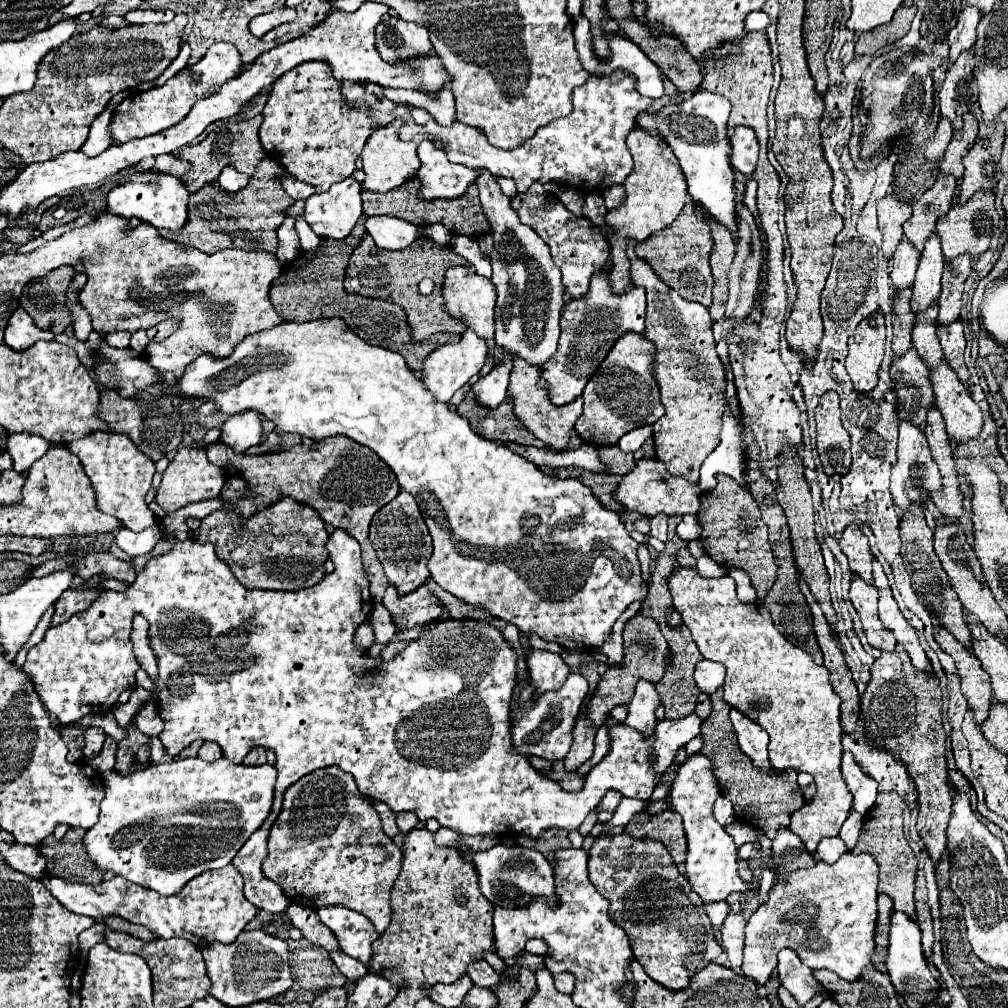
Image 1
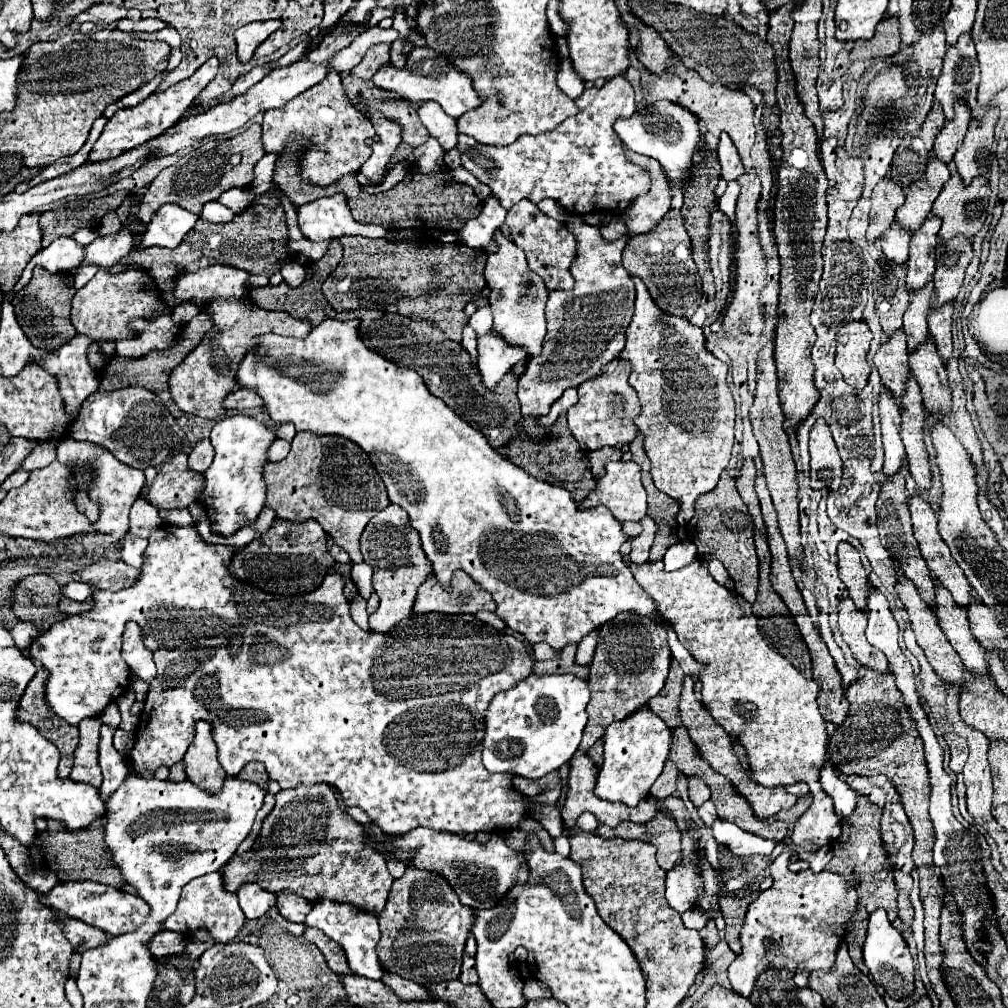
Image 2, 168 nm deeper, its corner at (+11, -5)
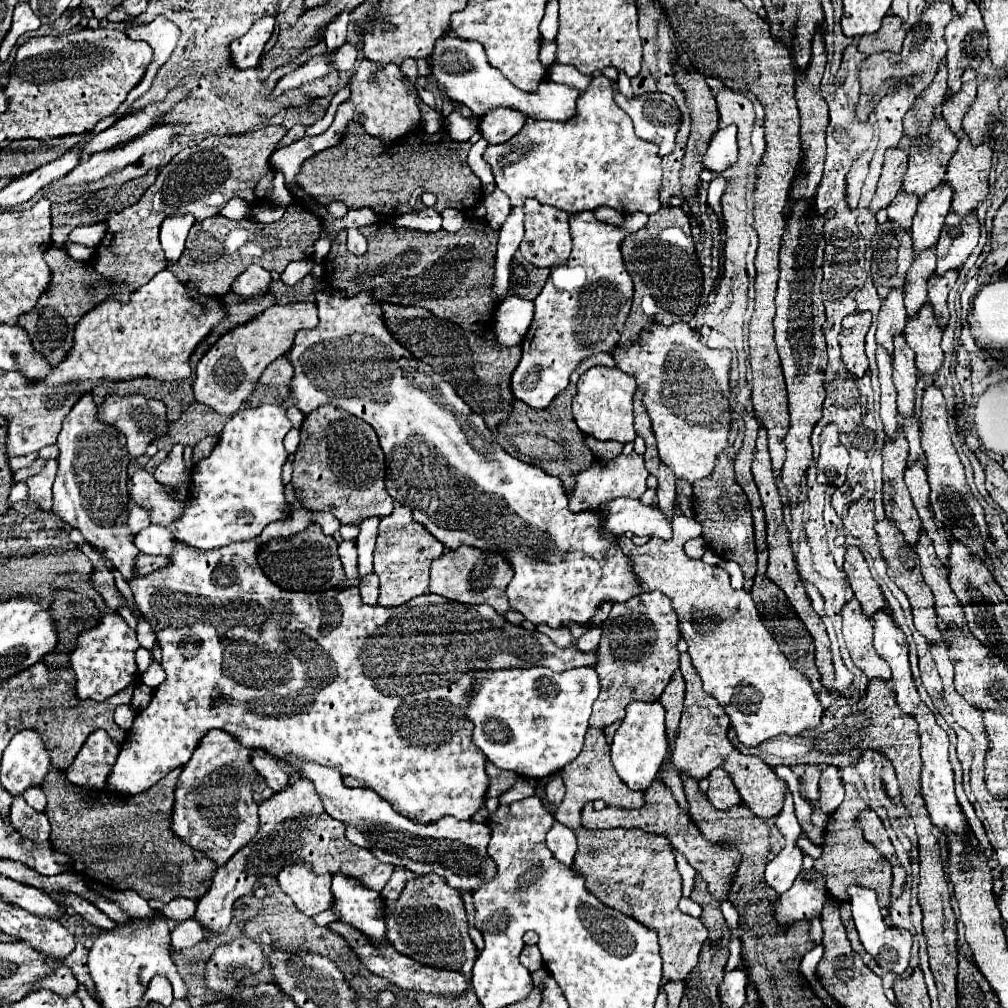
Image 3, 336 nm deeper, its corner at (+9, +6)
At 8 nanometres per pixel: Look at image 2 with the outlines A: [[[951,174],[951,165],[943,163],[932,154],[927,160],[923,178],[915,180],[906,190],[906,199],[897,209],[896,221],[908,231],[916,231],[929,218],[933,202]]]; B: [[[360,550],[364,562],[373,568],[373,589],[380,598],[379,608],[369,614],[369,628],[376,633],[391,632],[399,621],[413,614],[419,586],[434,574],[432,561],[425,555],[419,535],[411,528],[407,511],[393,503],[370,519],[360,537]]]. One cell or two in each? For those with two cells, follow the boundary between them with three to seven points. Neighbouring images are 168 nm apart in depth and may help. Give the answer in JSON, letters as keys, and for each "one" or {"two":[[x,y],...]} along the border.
{"A":"one","B":"one"}

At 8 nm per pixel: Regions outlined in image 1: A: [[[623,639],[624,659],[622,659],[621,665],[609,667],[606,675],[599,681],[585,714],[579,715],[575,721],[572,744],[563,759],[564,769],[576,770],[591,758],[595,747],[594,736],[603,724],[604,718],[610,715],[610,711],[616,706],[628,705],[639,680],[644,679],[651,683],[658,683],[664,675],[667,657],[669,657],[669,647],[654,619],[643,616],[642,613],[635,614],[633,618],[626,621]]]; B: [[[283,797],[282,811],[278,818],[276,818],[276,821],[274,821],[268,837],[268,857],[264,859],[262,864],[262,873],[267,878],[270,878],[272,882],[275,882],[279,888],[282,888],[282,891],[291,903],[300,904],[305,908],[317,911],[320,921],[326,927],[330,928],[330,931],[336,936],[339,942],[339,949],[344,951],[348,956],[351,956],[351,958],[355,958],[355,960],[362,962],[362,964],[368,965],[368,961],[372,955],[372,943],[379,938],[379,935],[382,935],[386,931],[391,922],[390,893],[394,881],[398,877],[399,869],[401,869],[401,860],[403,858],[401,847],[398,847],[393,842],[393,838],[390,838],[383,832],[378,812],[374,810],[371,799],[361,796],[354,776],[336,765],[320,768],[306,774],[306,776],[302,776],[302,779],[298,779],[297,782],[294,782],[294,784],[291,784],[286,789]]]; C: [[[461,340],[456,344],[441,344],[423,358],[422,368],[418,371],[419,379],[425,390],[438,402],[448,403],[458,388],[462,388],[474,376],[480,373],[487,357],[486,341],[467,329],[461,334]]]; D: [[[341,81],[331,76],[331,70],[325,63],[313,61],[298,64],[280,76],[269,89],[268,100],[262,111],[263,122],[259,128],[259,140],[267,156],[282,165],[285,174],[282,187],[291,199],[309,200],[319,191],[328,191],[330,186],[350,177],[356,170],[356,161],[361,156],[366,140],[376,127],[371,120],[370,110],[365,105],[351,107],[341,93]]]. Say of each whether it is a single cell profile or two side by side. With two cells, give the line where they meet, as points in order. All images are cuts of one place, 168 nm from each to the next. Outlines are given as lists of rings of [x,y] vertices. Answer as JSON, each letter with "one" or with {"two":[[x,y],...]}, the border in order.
{"A":"one","B":{"two":[[316,910],[329,905],[344,905],[359,911],[369,920],[373,930],[378,935]]},"C":"one","D":{"two":[[285,173],[289,173],[295,179],[311,184],[318,191]]}}

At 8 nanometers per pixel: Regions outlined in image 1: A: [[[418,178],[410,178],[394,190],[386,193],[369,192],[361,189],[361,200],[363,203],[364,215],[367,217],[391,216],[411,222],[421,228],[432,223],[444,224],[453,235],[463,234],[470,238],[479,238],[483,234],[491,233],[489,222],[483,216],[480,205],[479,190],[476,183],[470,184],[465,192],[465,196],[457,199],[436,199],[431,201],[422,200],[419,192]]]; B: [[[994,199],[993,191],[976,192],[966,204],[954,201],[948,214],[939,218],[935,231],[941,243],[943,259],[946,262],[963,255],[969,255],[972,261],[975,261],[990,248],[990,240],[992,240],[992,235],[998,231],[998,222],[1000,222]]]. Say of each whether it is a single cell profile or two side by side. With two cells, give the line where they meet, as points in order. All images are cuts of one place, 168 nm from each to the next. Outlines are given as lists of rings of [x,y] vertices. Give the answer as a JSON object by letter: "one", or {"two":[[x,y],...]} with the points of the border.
{"A":"one","B":"one"}

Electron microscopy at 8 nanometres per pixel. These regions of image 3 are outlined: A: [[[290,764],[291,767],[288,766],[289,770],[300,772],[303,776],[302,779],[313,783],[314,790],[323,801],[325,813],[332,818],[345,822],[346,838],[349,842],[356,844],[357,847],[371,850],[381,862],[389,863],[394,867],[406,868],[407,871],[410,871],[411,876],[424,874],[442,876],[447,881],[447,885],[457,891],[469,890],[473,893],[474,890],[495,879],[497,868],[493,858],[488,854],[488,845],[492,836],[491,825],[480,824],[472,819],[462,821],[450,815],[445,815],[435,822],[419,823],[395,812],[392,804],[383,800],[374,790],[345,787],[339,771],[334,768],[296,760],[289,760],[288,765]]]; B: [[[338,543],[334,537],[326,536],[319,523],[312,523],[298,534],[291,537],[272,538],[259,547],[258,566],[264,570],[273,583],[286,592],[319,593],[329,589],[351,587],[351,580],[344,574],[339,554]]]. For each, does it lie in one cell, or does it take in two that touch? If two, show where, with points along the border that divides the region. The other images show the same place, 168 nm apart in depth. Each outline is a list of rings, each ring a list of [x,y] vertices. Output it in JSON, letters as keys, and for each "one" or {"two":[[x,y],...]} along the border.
{"A":"one","B":"one"}

